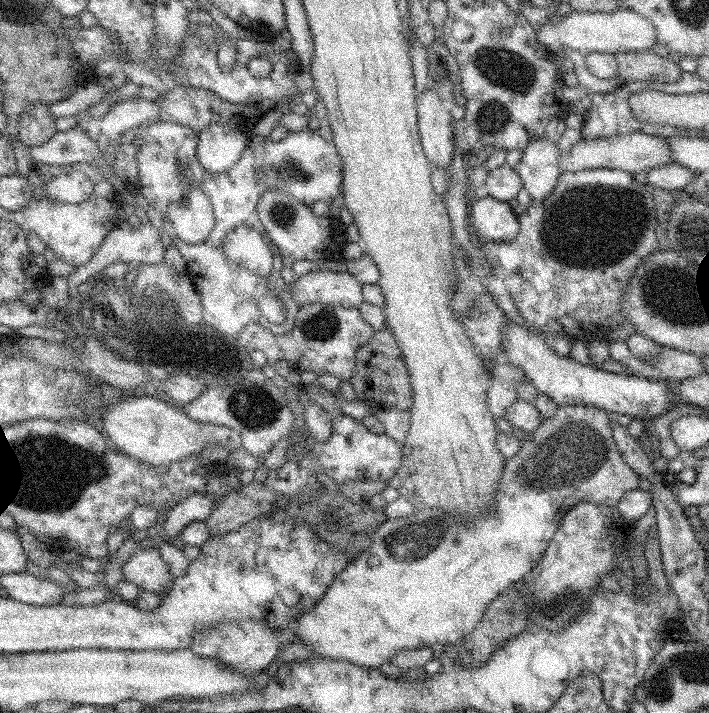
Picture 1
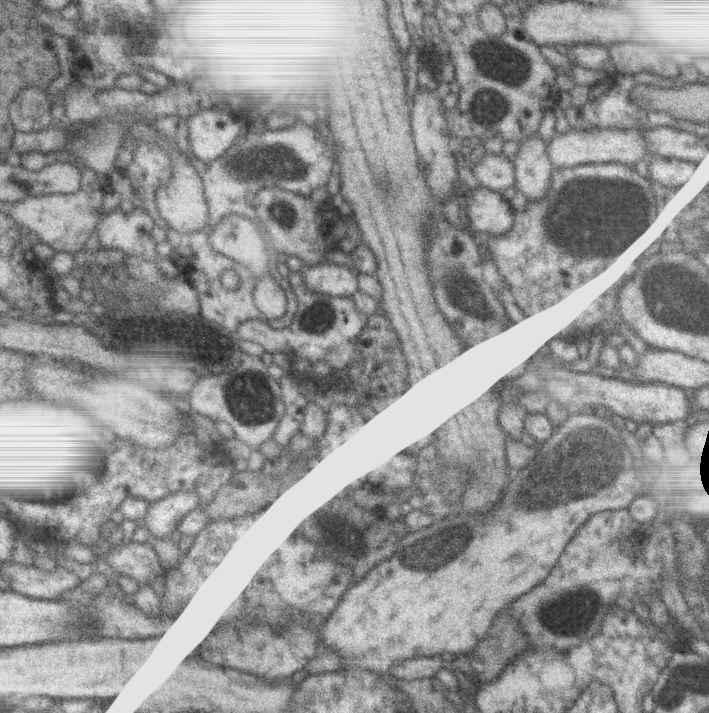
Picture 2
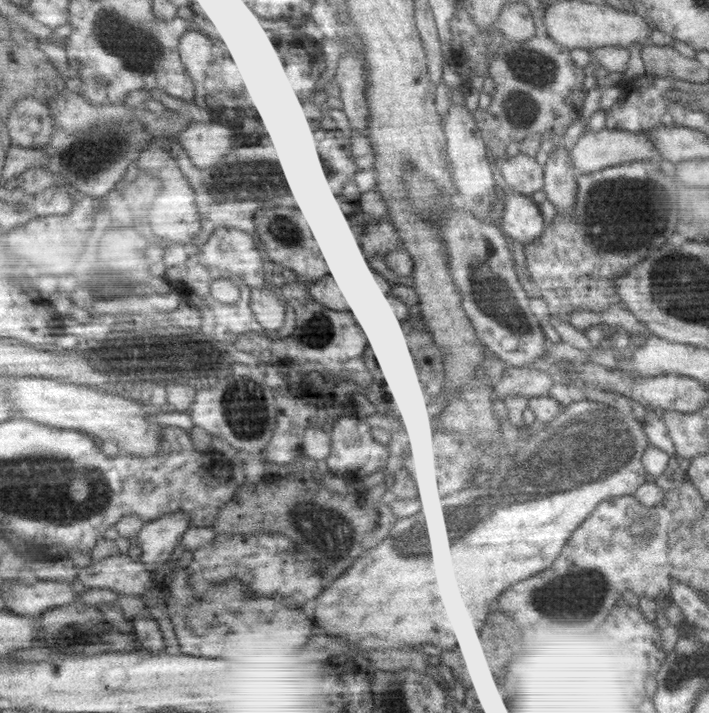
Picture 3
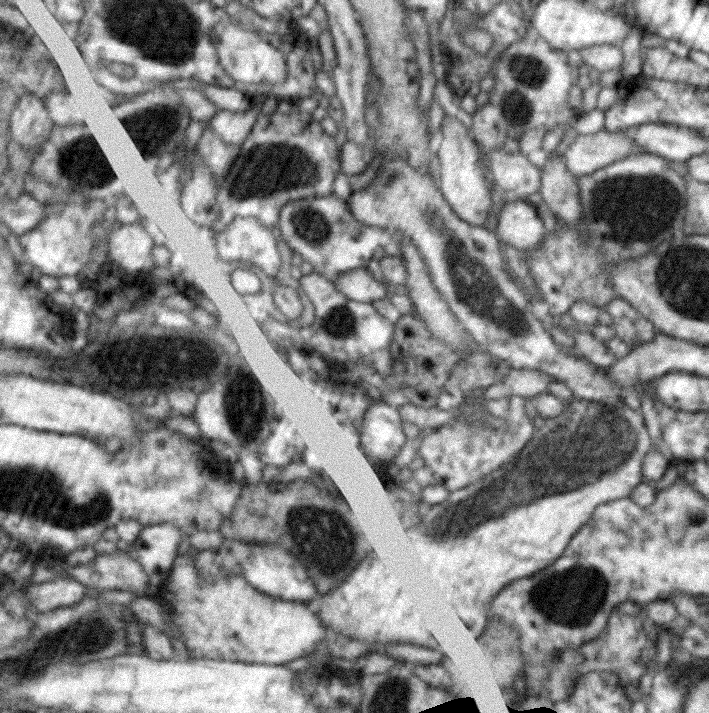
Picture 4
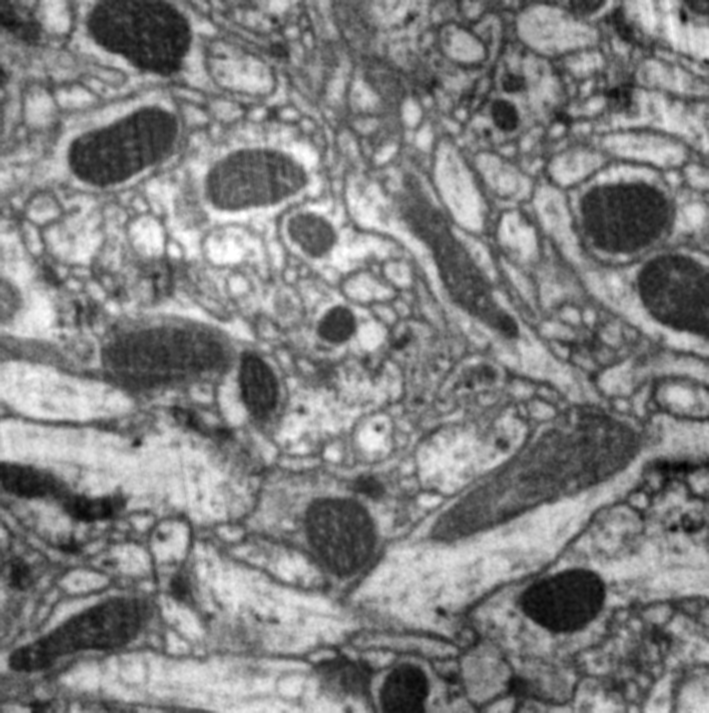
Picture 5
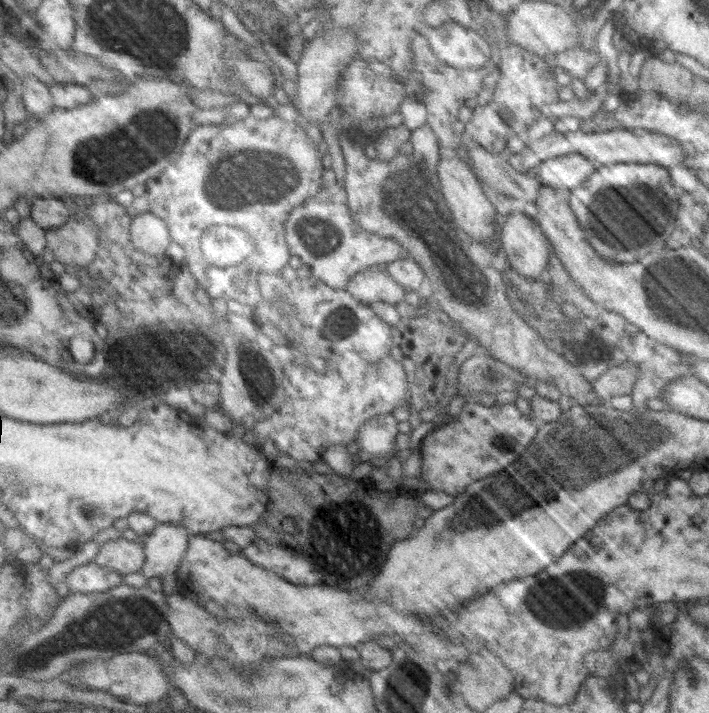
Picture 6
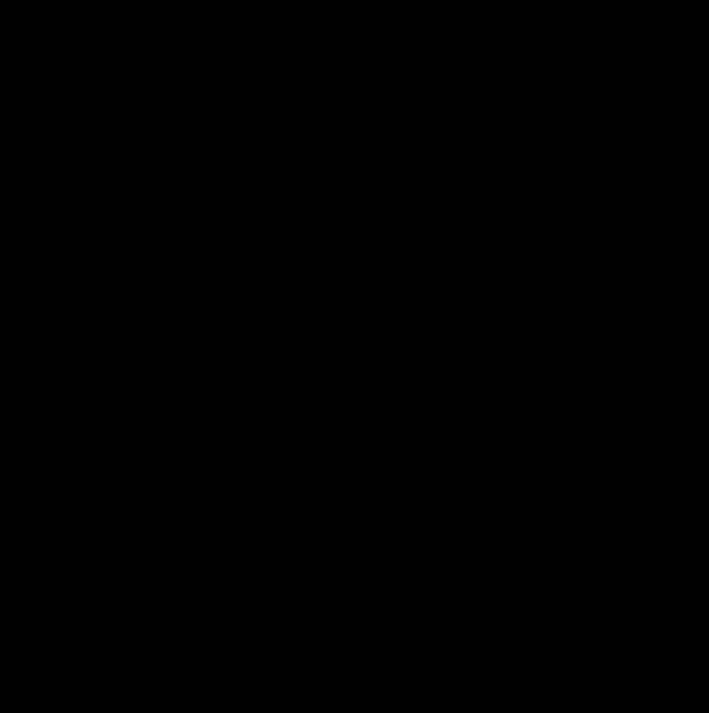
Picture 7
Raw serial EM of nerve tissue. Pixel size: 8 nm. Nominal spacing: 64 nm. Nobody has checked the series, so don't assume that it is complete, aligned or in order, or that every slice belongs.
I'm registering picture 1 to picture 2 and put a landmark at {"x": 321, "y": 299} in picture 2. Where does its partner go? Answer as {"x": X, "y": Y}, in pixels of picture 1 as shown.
{"x": 329, "y": 307}

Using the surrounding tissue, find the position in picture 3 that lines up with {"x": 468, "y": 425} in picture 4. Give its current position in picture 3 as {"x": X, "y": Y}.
{"x": 467, "y": 428}

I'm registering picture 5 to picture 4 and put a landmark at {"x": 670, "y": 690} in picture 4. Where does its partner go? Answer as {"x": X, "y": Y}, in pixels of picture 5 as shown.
{"x": 665, "y": 693}

